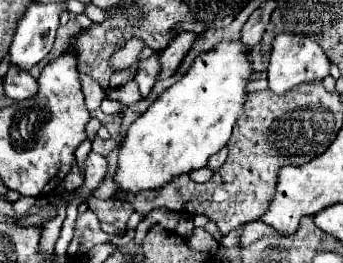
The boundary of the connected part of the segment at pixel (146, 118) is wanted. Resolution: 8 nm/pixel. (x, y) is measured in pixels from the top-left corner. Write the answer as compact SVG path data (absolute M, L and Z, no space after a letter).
M222 41L216 49L200 55L190 71L170 89L166 89L146 113L142 113L126 131L126 137L118 153L118 169L114 173L114 183L120 193L138 195L148 189L158 189L168 185L180 175L190 175L196 169L206 167L208 159L218 153L230 139L236 119L242 115L246 99L246 83L250 81L252 69L248 61L248 49L240 41Z

